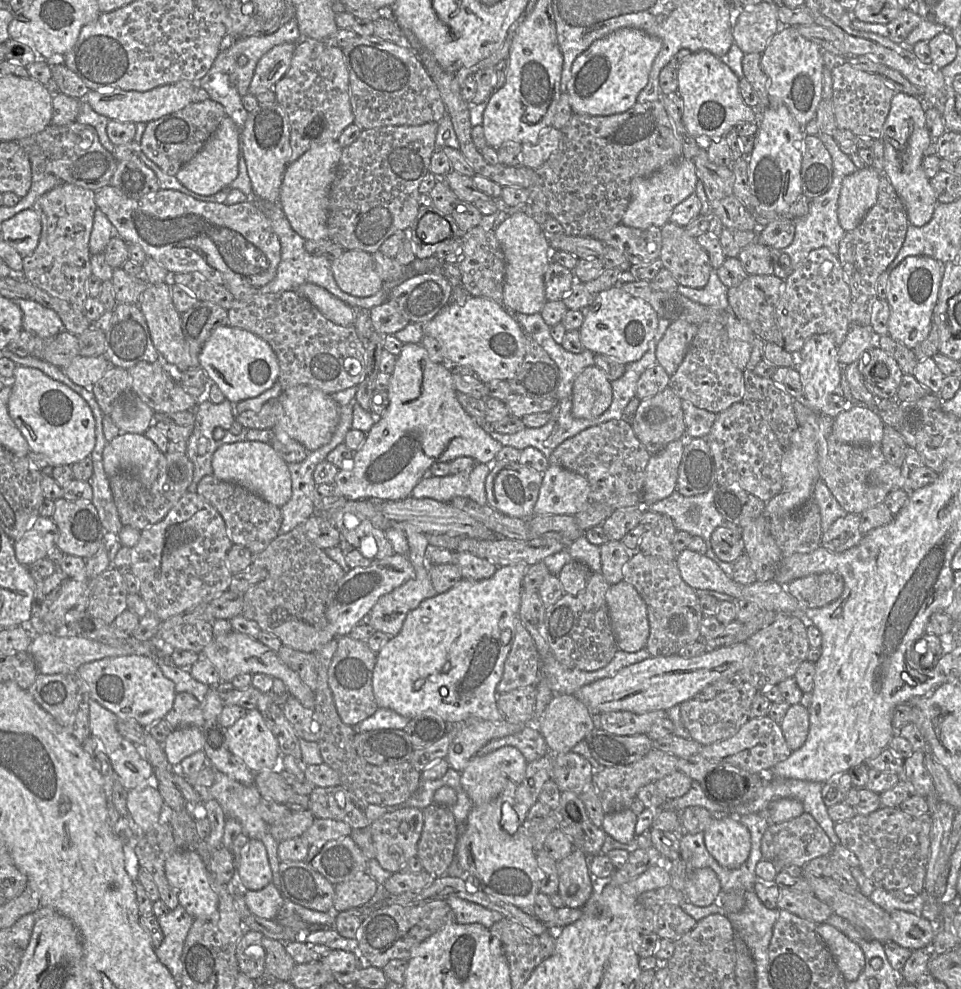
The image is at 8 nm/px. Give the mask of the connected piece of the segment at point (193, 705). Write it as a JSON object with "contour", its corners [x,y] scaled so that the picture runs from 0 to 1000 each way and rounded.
{"contour":[[[183,701],[180,716],[171,728],[180,738],[197,734],[209,736],[213,731],[210,712],[199,701]]]}

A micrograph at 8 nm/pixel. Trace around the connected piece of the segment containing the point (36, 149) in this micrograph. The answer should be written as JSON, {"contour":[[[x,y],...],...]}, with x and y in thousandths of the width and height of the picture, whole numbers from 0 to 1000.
{"contour":[[[79,122],[63,127],[52,125],[43,133],[18,144],[28,155],[32,169],[57,177],[67,185],[96,193],[114,186],[123,164],[119,156],[106,148],[98,128]]]}

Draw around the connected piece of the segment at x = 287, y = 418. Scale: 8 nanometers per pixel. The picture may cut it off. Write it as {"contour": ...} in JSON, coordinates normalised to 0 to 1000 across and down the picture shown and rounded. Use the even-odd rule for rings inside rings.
{"contour":[[[311,389],[296,394],[289,404],[293,410],[293,422],[282,434],[284,437],[296,436],[304,444],[313,448],[319,456],[330,455],[344,445],[354,415],[345,399],[319,389]]]}

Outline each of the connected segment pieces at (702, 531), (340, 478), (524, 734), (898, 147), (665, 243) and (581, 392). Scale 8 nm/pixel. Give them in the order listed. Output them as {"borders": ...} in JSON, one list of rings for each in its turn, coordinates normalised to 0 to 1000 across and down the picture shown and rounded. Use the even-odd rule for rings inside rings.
{"borders":[[[[744,487],[736,497],[723,502],[711,502],[702,495],[697,502],[674,512],[673,516],[696,522],[706,537],[729,543],[736,553],[734,561],[761,585],[763,570],[749,566],[739,547],[743,536],[753,528],[743,510],[746,493],[747,488]]],[[[424,347],[419,348],[417,357],[412,362],[412,367],[409,377],[406,379],[406,387],[403,393],[403,398],[405,402],[405,410],[402,416],[395,422],[392,422],[391,428],[381,439],[381,444],[378,450],[371,457],[368,457],[368,462],[362,472],[353,475],[349,483],[349,490],[355,496],[355,498],[362,506],[378,506],[378,505],[394,505],[400,507],[412,507],[418,506],[428,502],[429,496],[433,489],[440,483],[440,479],[443,475],[456,467],[469,467],[477,462],[490,462],[496,468],[512,469],[516,465],[517,458],[521,455],[523,450],[514,445],[508,437],[501,433],[489,420],[487,420],[476,403],[476,395],[471,386],[471,378],[467,370],[470,368],[462,367],[452,367],[447,364],[445,356],[437,347],[430,348]]],[[[555,731],[534,743],[517,746],[506,751],[494,764],[503,764],[523,754],[539,757],[548,770],[554,770],[572,761],[566,745]]],[[[932,93],[916,141],[920,147],[920,170],[917,175],[923,178],[938,200],[946,225],[953,230],[961,229],[969,222],[976,205],[968,181],[959,169],[961,152],[971,143],[964,129],[963,110],[958,99]]],[[[694,224],[688,230],[686,262],[707,288],[732,291],[742,272],[735,253],[712,230]]],[[[620,369],[607,373],[596,388],[595,420],[614,424],[627,419],[636,410],[638,395],[636,385]]]]}

